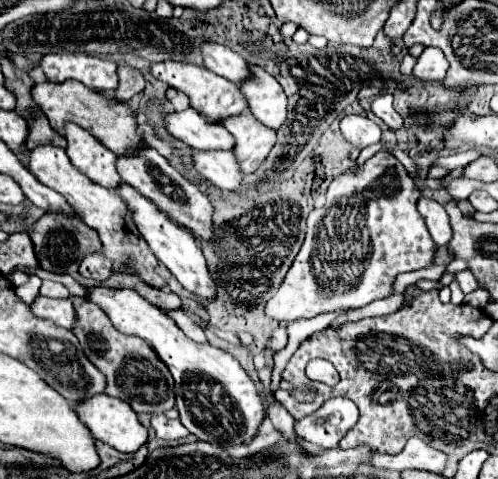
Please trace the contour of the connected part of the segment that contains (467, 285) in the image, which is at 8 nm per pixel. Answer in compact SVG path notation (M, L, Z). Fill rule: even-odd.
M461 271L461 273L457 273L457 283L461 285L461 291L463 293L471 293L471 291L475 291L475 289L479 289L479 281L475 279L475 275L471 275L469 271Z

